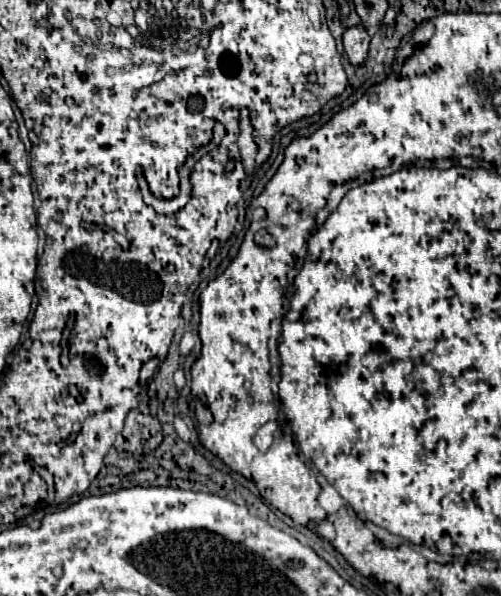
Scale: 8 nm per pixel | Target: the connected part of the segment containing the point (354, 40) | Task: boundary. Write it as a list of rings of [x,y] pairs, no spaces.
[[[353,25],[345,31],[345,53],[351,65],[361,65],[369,55],[371,37],[363,25]]]

